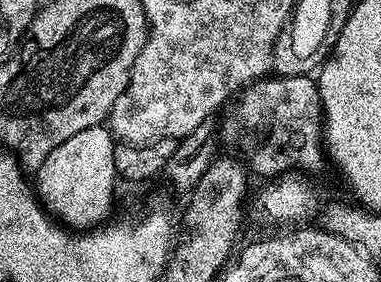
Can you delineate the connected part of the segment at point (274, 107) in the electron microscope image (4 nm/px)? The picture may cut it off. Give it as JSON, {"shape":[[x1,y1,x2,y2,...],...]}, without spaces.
{"shape":[[272,74,256,80,231,101,223,116,220,128,218,124,219,143,233,148,228,149,233,153,252,151,246,164,253,173,268,176,264,178,279,178,293,170,316,172,324,160,326,164,326,148,322,143,324,107,320,105,317,81,311,75]]}

